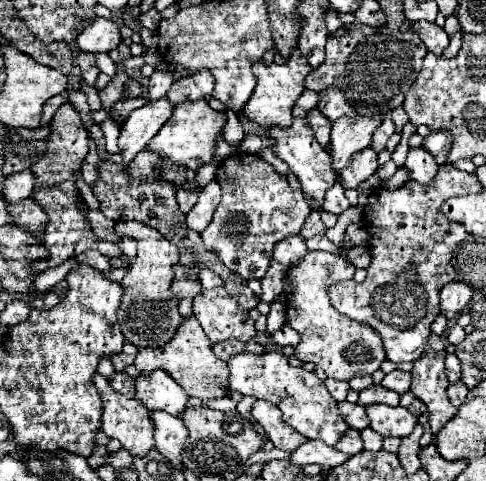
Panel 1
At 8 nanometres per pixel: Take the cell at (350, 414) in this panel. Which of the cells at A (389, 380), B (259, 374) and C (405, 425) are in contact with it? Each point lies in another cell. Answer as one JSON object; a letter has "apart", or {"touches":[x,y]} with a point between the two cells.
{"A":"apart","B":{"touches":[342,415]},"C":{"touches":[368,416]}}

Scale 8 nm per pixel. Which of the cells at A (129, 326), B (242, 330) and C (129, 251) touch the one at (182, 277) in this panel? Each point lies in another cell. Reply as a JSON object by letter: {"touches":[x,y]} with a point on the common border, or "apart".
{"A":{"touches":[174,293]},"B":{"touches":[193,303]},"C":"apart"}

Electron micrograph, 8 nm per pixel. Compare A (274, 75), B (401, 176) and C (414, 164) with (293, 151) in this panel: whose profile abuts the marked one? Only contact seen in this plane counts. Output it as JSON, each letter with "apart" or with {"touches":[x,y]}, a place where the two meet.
{"A":{"touches":[291,113]},"B":"apart","C":"apart"}

